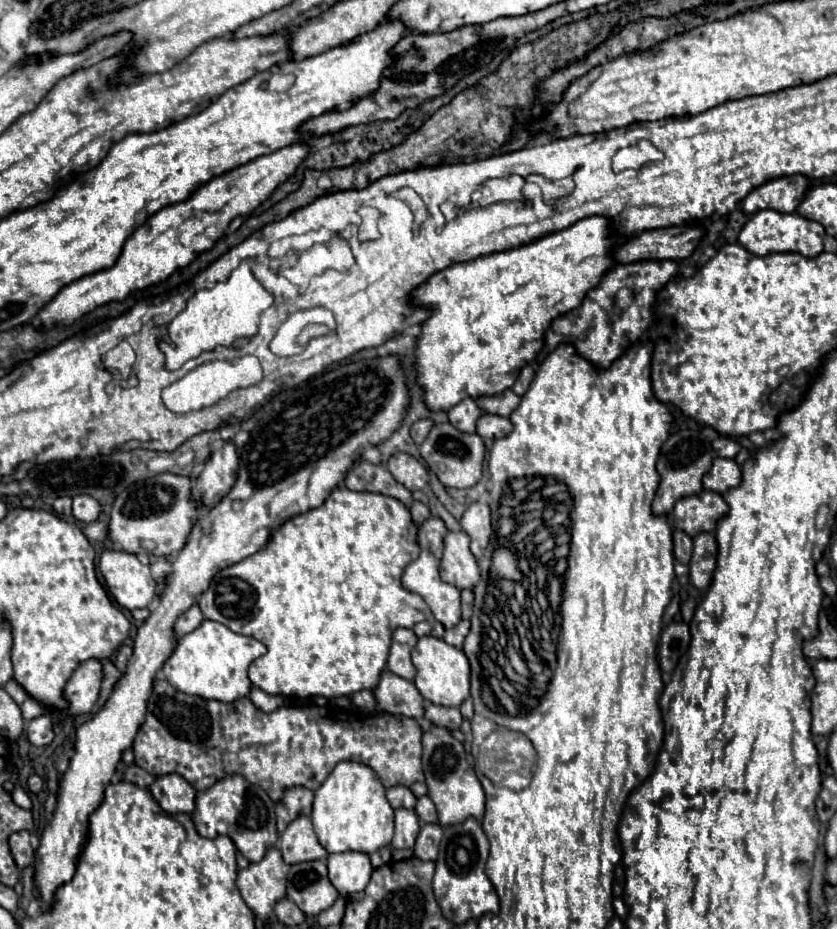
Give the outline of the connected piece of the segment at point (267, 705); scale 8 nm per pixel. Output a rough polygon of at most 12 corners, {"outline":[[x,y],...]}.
{"outline":[[252,687],[248,697],[258,709],[270,713],[278,707],[278,699]]}

